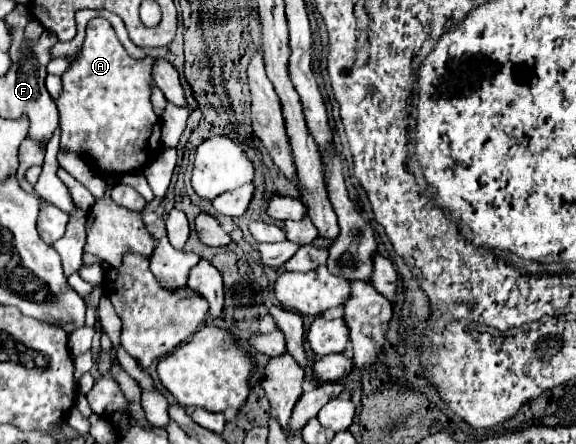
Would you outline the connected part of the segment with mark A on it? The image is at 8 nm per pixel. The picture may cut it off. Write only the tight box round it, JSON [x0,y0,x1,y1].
[56,19,162,177]

